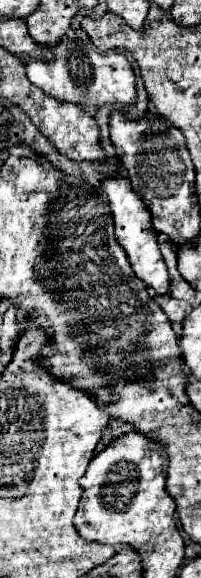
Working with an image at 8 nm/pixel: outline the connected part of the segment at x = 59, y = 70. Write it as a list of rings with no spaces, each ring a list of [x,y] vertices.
[[[63,38],[55,46],[53,62],[43,64],[31,60],[27,64],[27,76],[37,88],[41,88],[47,96],[57,98],[59,102],[89,106],[91,110],[97,110],[105,104],[121,104],[121,106],[137,104],[135,74],[133,68],[129,66],[129,60],[121,52],[101,54],[93,46],[87,46],[77,38]]]

